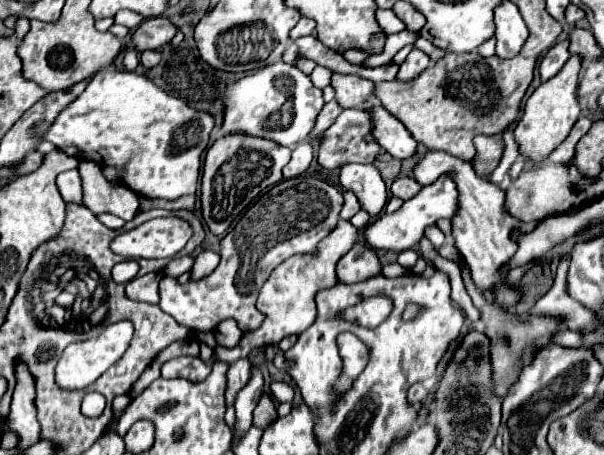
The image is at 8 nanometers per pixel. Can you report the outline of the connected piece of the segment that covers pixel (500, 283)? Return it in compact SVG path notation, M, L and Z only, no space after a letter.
M431 150L415 166L415 180L419 184L427 186L427 184L435 182L439 178L439 174L445 174L445 172L453 172L455 182L459 186L459 212L451 220L453 238L455 238L457 250L463 254L465 262L471 268L471 276L473 276L475 286L481 292L491 290L495 294L495 304L499 308L511 308L511 306L519 304L523 294L521 294L521 290L517 286L505 284L505 276L501 276L501 268L503 268L503 264L507 264L513 258L513 254L517 250L517 244L511 240L511 228L519 226L519 228L523 228L523 232L529 232L529 230L533 230L535 222L525 224L525 222L515 220L511 214L507 214L505 190L501 186L495 186L495 184L487 182L487 180L481 180L467 162L455 158L455 156L447 154L447 152Z

